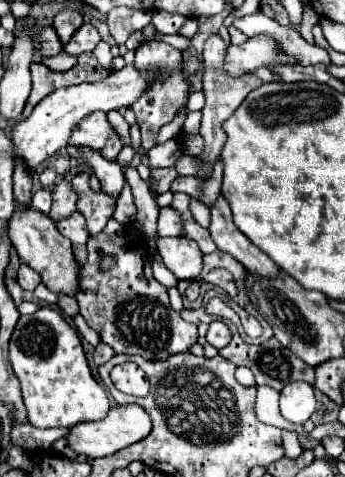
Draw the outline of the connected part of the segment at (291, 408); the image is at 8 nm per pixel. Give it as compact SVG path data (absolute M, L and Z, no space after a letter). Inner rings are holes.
M289 381L281 389L281 415L297 425L303 425L315 411L313 385L305 381Z

